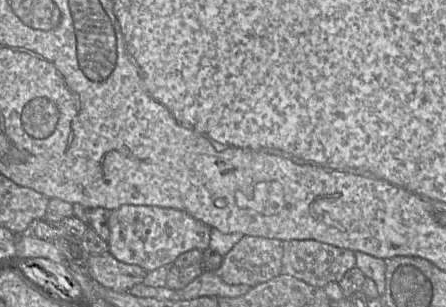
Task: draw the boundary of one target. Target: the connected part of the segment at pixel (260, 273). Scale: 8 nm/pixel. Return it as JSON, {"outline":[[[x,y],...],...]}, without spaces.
{"outline":[[[244,235],[223,257],[215,273],[229,285],[253,287],[282,273],[283,242]]]}

